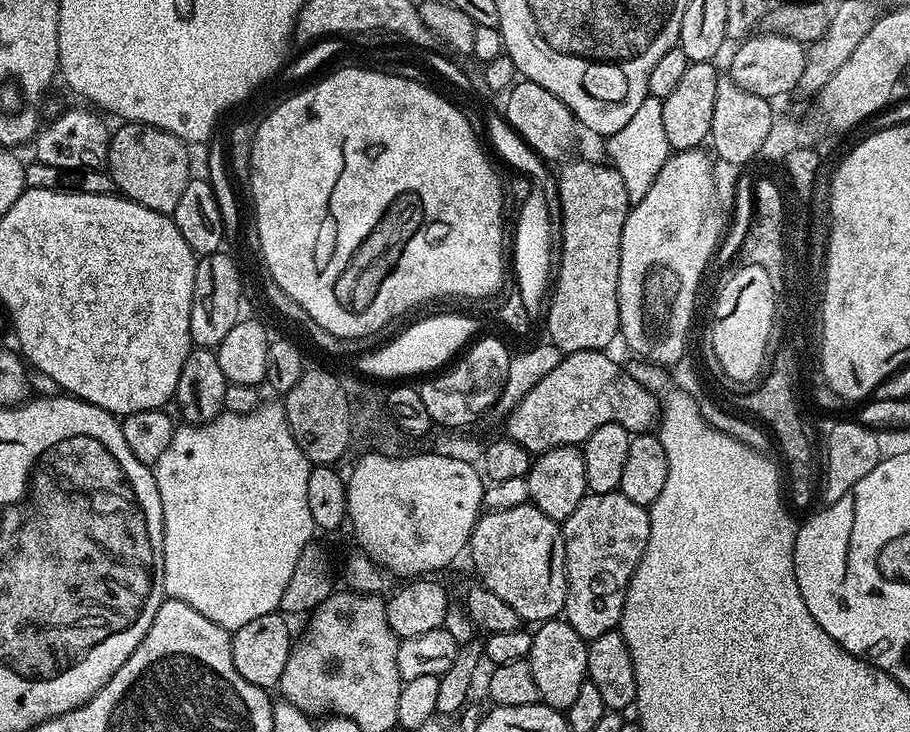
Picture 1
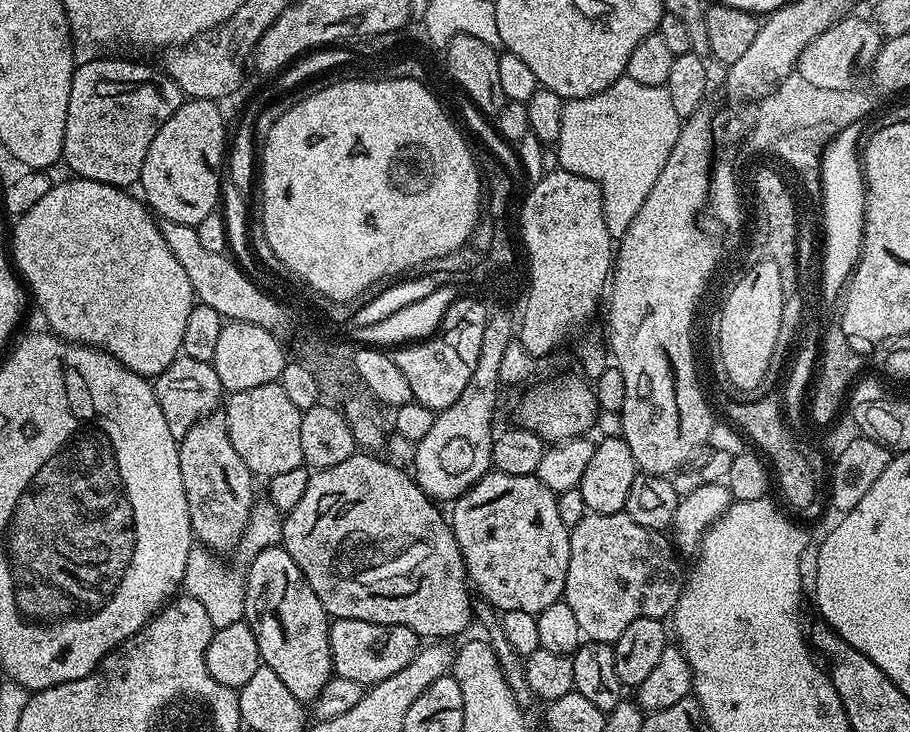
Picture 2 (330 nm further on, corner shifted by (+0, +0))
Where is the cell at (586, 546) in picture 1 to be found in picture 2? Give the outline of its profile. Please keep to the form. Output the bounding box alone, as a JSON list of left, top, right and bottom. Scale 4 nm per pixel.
[562,512,682,645]

